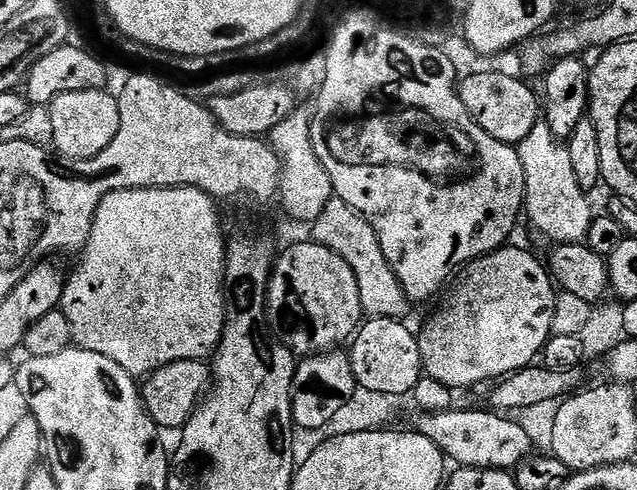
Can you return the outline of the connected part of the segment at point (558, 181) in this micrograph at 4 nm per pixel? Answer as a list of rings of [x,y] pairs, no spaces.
[[[539,121],[517,149],[524,168],[526,217],[553,244],[583,242],[589,236],[594,212],[587,192],[576,179],[567,146],[553,135],[546,122]]]

